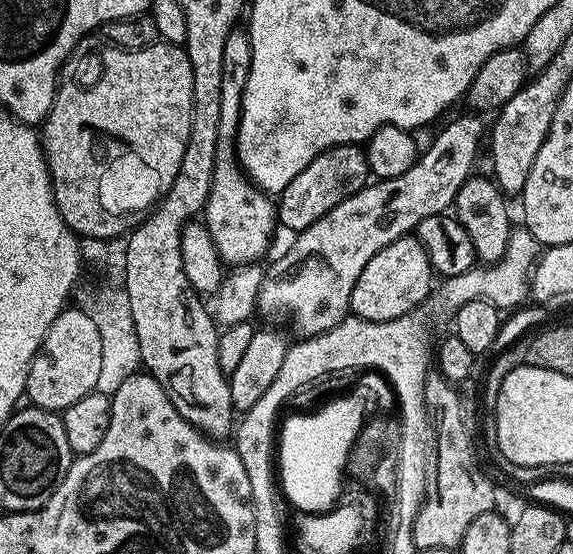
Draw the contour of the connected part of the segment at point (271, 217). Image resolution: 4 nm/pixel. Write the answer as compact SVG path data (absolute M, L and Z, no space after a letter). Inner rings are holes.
M219 163L213 169L213 186L203 210L203 224L222 262L235 266L256 262L264 255L273 225L275 229L275 205L256 185L250 183L238 164L232 164Z

